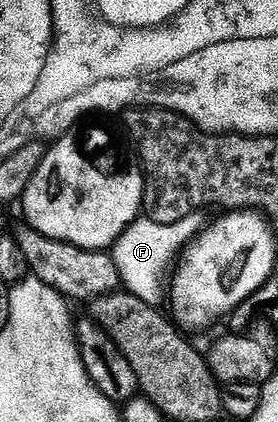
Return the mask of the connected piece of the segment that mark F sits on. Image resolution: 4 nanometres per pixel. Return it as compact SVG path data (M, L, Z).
M203 212L191 213L186 215L186 219L169 225L154 223L147 219L133 221L110 249L120 272L123 288L150 306L163 306L164 280L168 277L168 268L176 256L177 258L181 256L180 248L190 246L204 232L206 228L204 217Z

